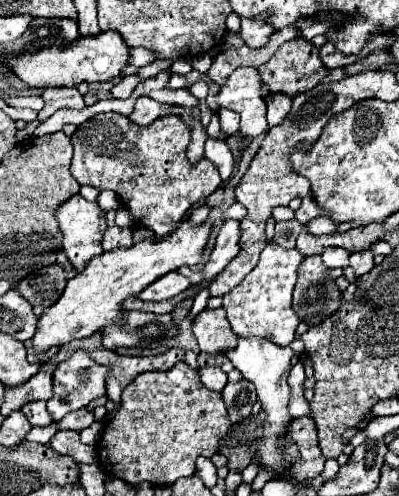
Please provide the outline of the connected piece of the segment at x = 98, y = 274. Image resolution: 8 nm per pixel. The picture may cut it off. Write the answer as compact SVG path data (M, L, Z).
M183 222L175 232L161 240L143 240L133 244L133 248L111 250L89 260L81 274L67 280L61 298L39 316L37 332L31 338L33 352L43 352L51 346L63 346L69 340L91 336L109 324L119 324L123 310L121 302L125 298L137 296L145 286L167 274L169 270L177 270L185 264L201 264L201 252L207 244L209 232L211 226L207 224L193 226L189 222Z

